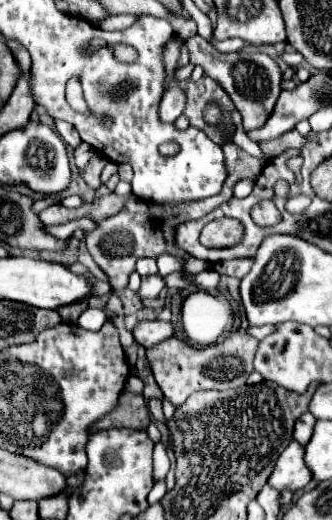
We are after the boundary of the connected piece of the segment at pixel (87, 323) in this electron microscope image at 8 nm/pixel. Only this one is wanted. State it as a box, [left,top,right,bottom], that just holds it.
[79,309,107,331]

